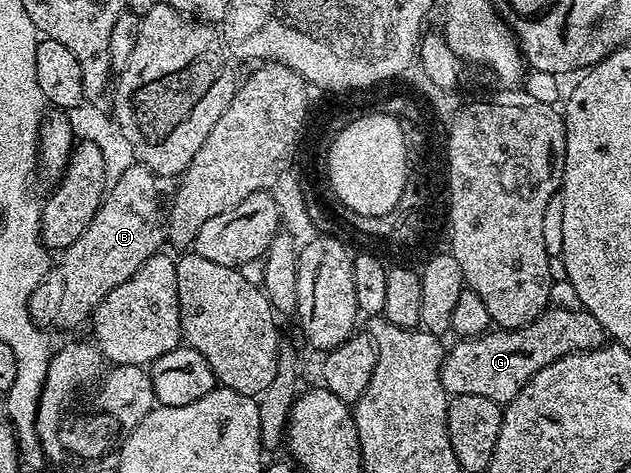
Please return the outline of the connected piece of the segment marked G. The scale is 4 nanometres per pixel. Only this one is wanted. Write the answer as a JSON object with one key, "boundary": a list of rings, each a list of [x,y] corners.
{"boundary":[[[550,307],[521,329],[494,328],[481,337],[458,340],[457,346],[446,352],[441,363],[441,382],[446,394],[483,395],[499,406],[506,406],[534,375],[551,363],[572,353],[586,353],[606,344],[605,328],[595,315],[580,307],[556,309]]]}

